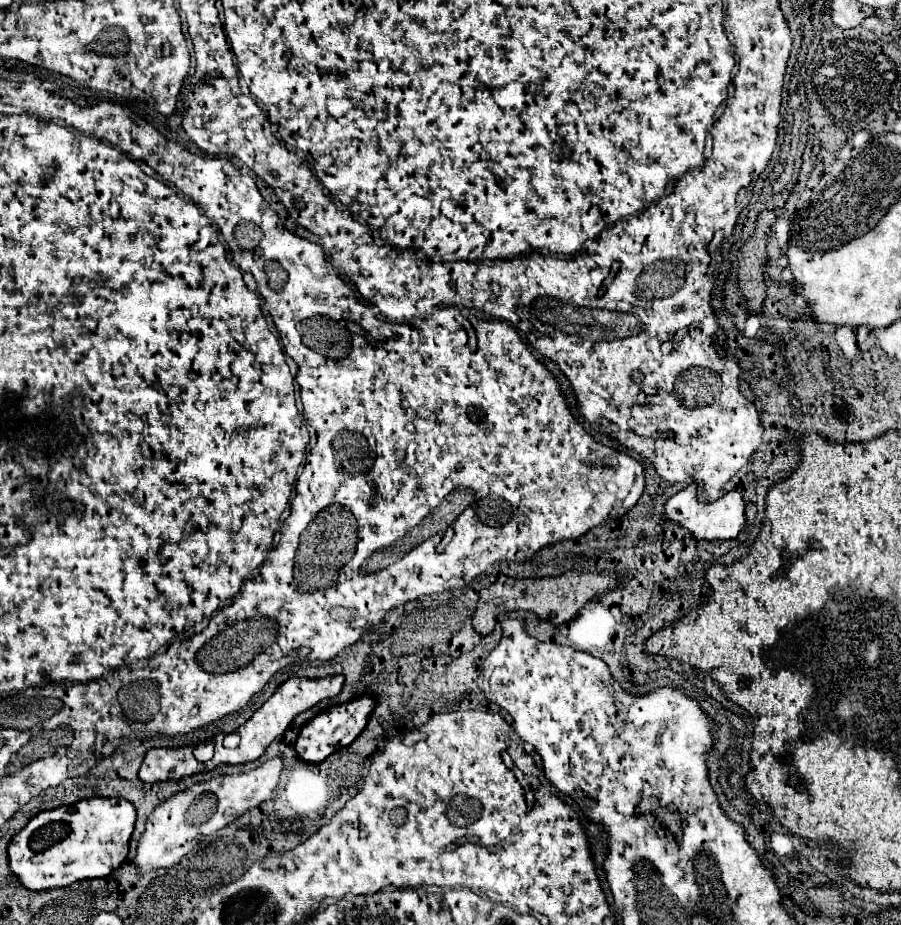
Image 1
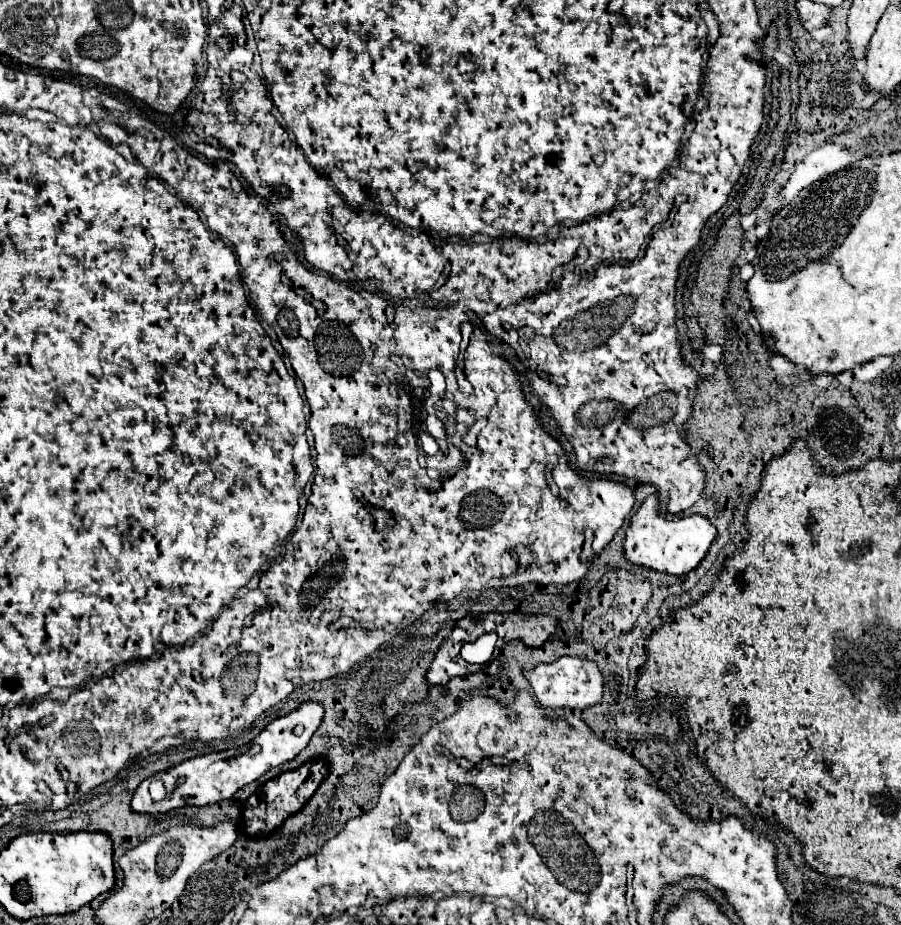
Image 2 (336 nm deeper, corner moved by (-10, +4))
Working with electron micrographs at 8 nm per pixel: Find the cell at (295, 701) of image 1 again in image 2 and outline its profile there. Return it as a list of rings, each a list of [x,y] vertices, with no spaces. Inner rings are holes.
[[[304,702],[298,706],[298,710],[290,712],[284,718],[276,718],[274,722],[270,722],[254,740],[250,746],[246,748],[230,748],[226,752],[214,752],[208,756],[196,756],[190,760],[180,762],[178,766],[166,770],[166,772],[158,772],[150,778],[146,778],[134,792],[134,798],[130,802],[132,810],[138,814],[166,814],[170,810],[182,808],[182,806],[208,806],[208,804],[216,804],[220,800],[232,798],[240,788],[244,788],[246,784],[258,780],[262,774],[266,774],[272,768],[282,766],[284,762],[290,762],[298,756],[300,750],[304,750],[312,738],[312,734],[316,732],[316,728],[320,726],[324,716],[324,708],[322,704],[316,702]],[[152,780],[162,780],[164,788],[166,788],[166,798],[162,802],[154,802],[148,794],[148,784]]]

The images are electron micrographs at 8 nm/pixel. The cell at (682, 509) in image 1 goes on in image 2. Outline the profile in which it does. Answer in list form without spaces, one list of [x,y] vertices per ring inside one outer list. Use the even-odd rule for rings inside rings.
[[[650,494],[630,518],[622,548],[624,548],[626,560],[634,566],[650,568],[650,570],[672,574],[672,576],[682,576],[700,564],[714,536],[716,536],[716,528],[704,516],[698,516],[698,514],[684,516],[684,518],[660,516],[658,496]]]

